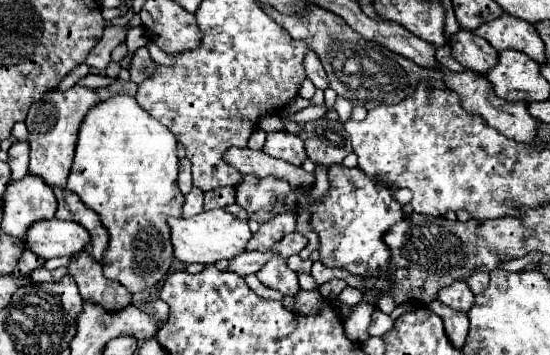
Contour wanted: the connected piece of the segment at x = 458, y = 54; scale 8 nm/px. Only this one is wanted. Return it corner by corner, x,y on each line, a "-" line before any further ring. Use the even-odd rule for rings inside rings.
459,30
457,34
453,34
449,44
451,44
453,58
473,72
485,74
497,62
495,48
485,38
469,30

